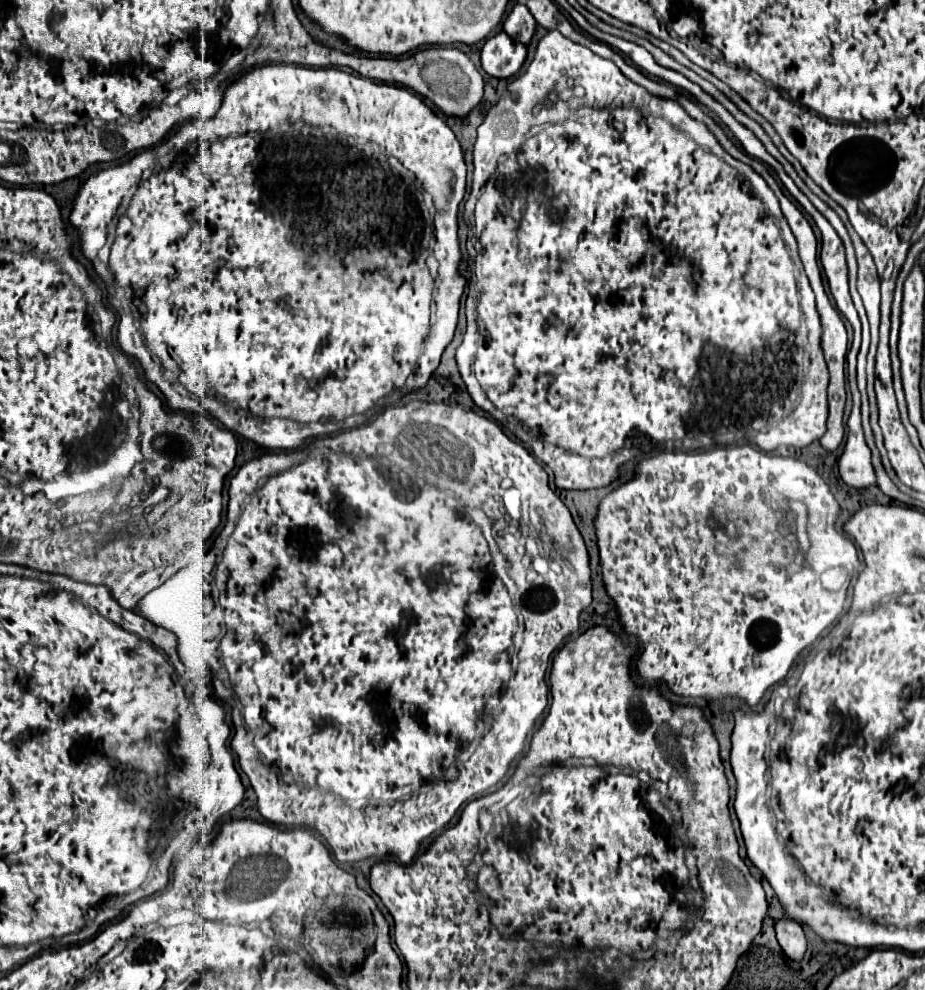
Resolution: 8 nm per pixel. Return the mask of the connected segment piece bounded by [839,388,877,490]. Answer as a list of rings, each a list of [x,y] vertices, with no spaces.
[[[853,388],[855,394],[855,402],[853,402],[853,412],[849,416],[849,436],[847,436],[847,444],[845,450],[839,458],[839,474],[841,480],[851,486],[851,488],[869,488],[869,486],[877,486],[877,476],[871,464],[871,450],[865,442],[863,436],[863,426],[861,426],[861,398],[857,388]]]

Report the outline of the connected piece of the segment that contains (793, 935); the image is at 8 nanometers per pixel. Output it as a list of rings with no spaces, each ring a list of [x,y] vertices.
[[[781,918],[781,920],[777,920],[775,930],[777,930],[777,942],[783,948],[785,956],[789,960],[801,962],[807,952],[807,940],[805,940],[803,928],[789,918]]]

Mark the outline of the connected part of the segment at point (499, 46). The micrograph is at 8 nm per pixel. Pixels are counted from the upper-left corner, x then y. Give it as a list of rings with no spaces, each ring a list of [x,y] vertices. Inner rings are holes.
[[[505,32],[489,38],[481,48],[481,66],[493,78],[511,78],[527,58],[527,48],[511,40]]]

